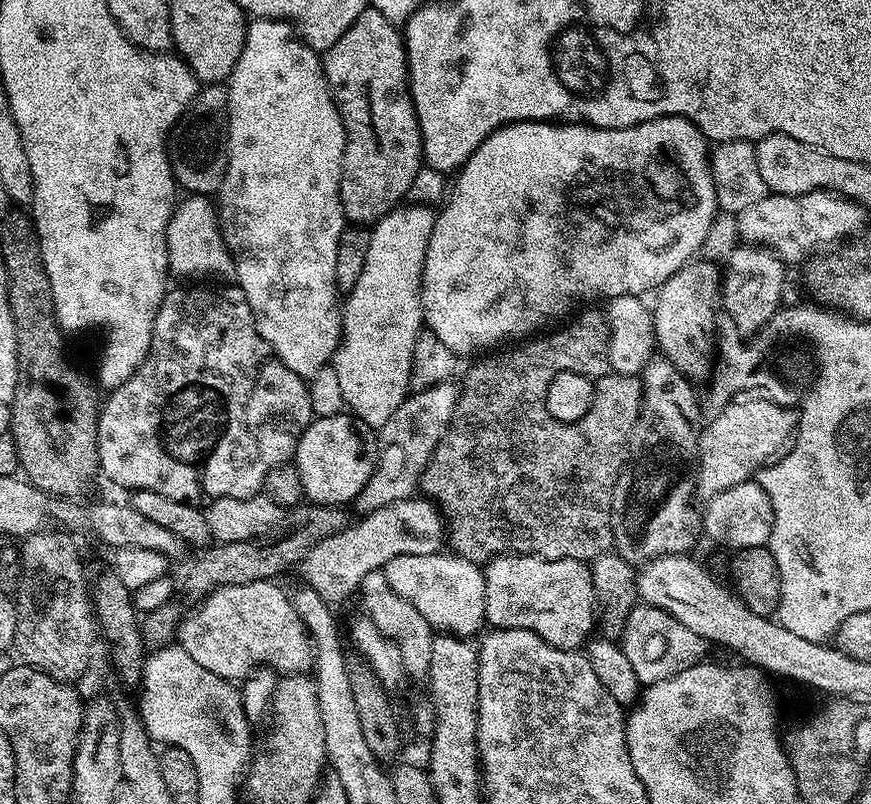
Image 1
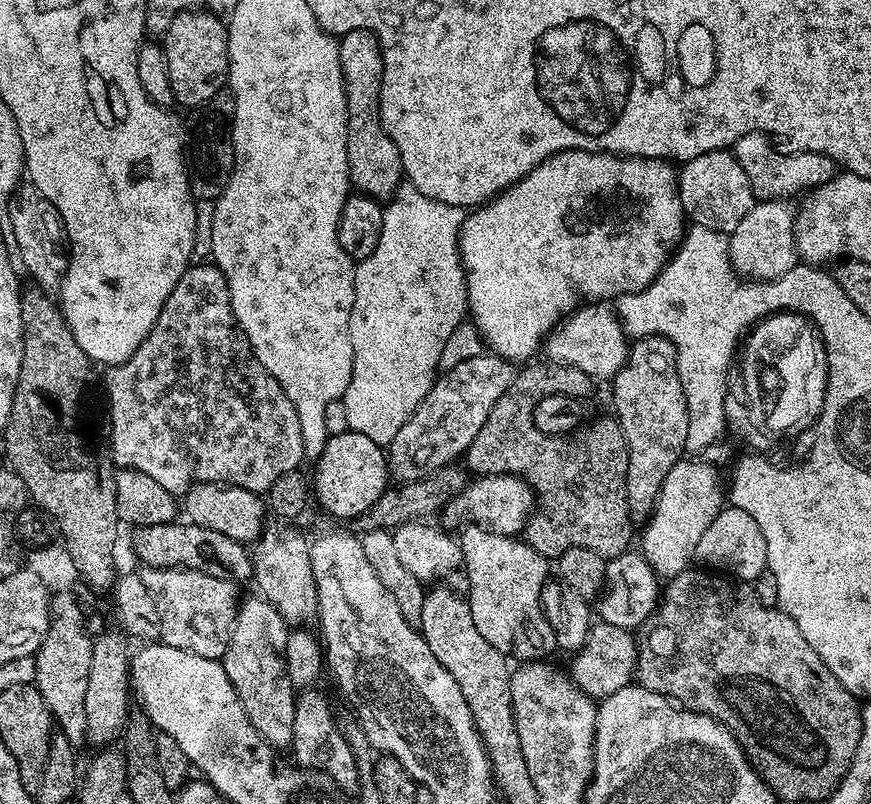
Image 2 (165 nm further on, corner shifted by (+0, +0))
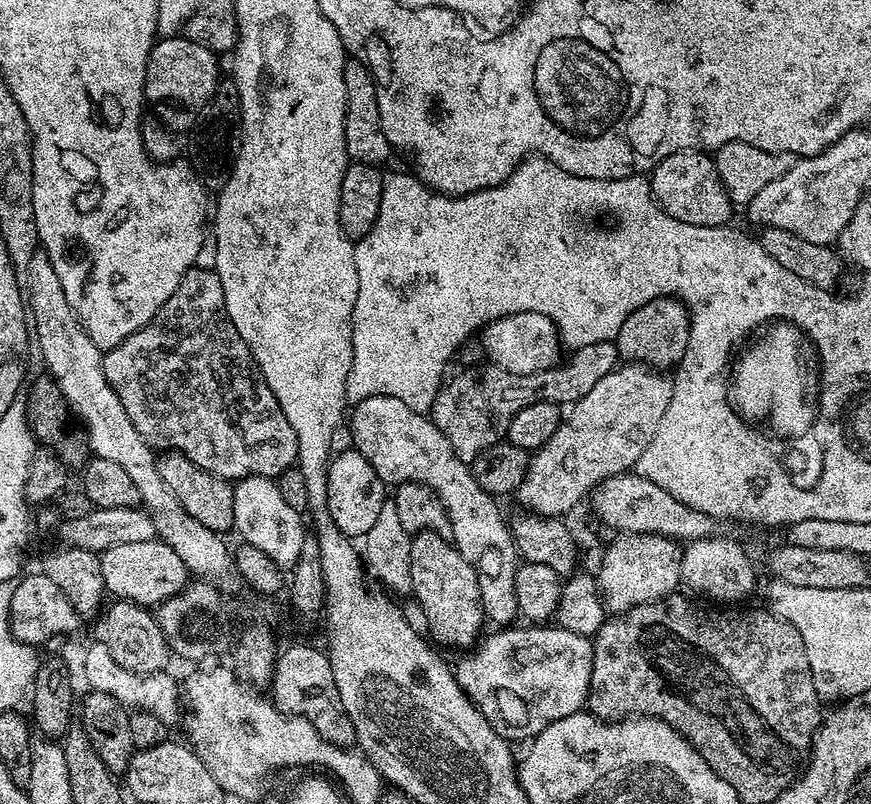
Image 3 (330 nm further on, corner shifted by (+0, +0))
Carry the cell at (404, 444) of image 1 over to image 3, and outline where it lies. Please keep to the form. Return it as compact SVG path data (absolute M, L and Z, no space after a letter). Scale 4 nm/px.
M613 341L594 342L590 346L582 346L571 353L572 356L550 370L542 370L534 374L510 374L495 366L478 368L468 366L441 387L432 404L430 418L450 438L450 446L466 462L475 461L490 446L501 443L505 439L508 423L526 406L534 402L550 402L561 406L571 406L582 399L606 374L610 374L618 366L620 351Z

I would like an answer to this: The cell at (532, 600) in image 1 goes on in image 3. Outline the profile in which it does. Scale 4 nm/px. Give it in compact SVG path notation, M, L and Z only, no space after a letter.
M370 397L364 401L358 402L350 412L350 427L352 429L352 447L355 451L362 454L362 458L366 458L366 462L370 462L370 466L374 466L374 474L378 474L378 478L382 478L382 482L386 486L399 486L401 484L423 484L429 492L436 498L437 504L440 505L443 515L448 515L448 524L452 527L452 533L450 533L450 539L453 544L456 545L456 549L462 554L462 558L466 558L466 562L470 562L474 566L476 571L476 577L478 578L478 590L480 591L480 597L482 598L482 606L484 607L484 615L489 621L492 620L496 623L496 626L508 626L513 623L512 619L517 619L518 616L518 598L514 598L514 574L518 567L518 553L516 551L516 543L512 541L512 530L509 521L504 520L504 516L500 513L497 497L491 496L486 490L482 490L482 486L478 486L476 476L473 475L471 467L462 458L458 458L458 454L454 450L454 446L450 446L450 438L446 438L446 434L442 434L442 430L438 430L436 423L431 420L423 412L415 412L406 406L401 399L390 397Z

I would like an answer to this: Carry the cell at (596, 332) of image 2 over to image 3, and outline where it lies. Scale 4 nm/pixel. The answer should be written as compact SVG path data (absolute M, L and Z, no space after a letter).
M519 312L509 316L499 317L493 320L483 329L484 344L482 343L483 355L488 355L493 365L510 374L534 374L542 370L550 370L561 363L562 345L560 331L554 326L546 314L537 312Z

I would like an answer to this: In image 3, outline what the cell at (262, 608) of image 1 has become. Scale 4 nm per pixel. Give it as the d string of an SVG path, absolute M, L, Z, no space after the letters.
M158 538L146 542L126 542L122 546L110 546L110 550L99 553L99 558L104 591L112 598L131 600L134 604L145 606L159 606L168 597L177 596L186 583L186 569L182 558L178 558L178 554L174 554L174 550L170 550L170 546L166 546Z

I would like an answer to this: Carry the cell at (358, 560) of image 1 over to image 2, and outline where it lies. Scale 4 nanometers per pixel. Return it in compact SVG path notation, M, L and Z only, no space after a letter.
M476 476L464 487L462 494L458 494L444 507L442 524L448 530L479 524L492 529L493 532L501 532L503 536L515 537L523 533L524 525L528 523L533 507L534 493L528 481L521 480L518 476Z

